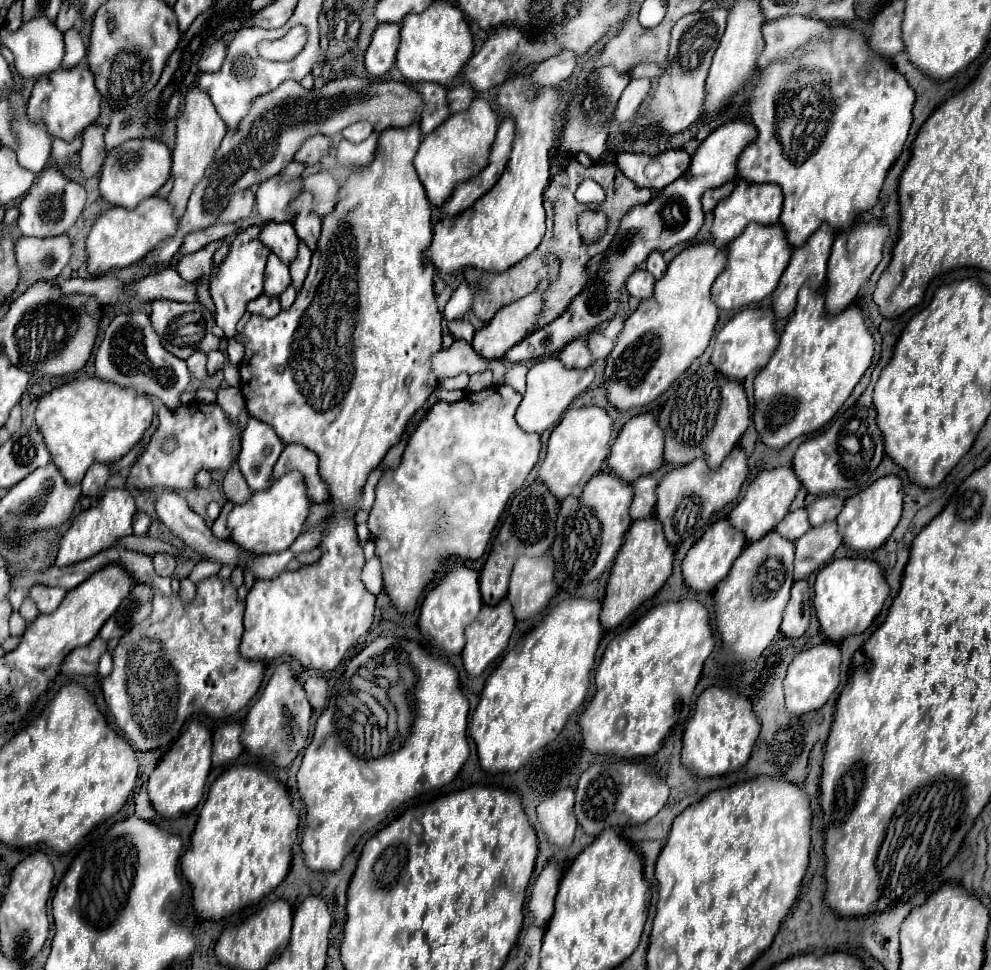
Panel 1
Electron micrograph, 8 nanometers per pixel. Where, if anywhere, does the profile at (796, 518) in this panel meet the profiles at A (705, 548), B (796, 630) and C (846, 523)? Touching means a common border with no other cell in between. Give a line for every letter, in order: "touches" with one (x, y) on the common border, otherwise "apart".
A: apart
B: apart
C: apart

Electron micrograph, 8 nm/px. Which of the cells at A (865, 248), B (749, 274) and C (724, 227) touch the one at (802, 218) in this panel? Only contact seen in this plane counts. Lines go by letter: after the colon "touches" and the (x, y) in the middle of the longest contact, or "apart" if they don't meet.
A: touches (846, 229)
B: touches (785, 235)
C: touches (768, 182)

